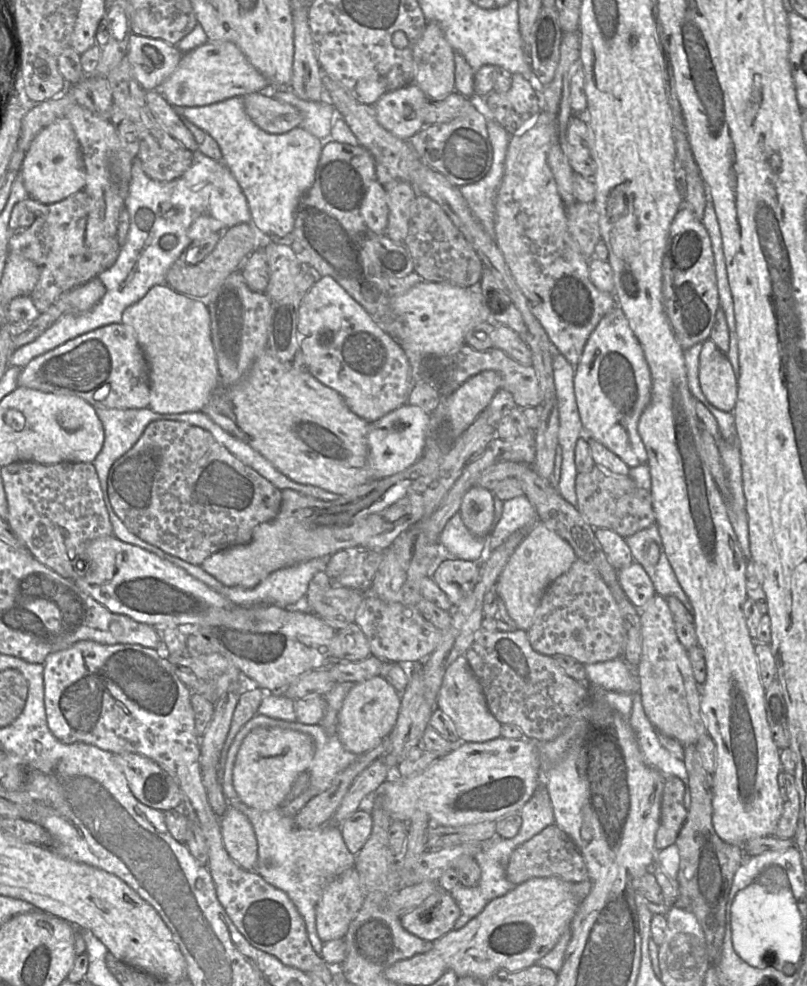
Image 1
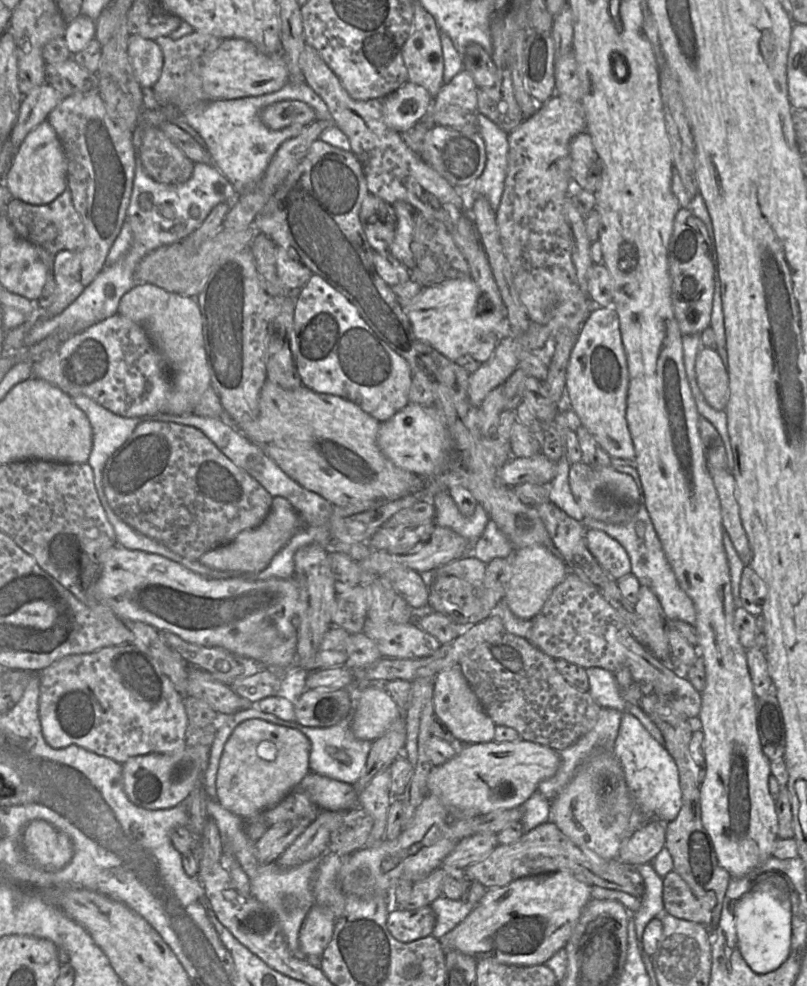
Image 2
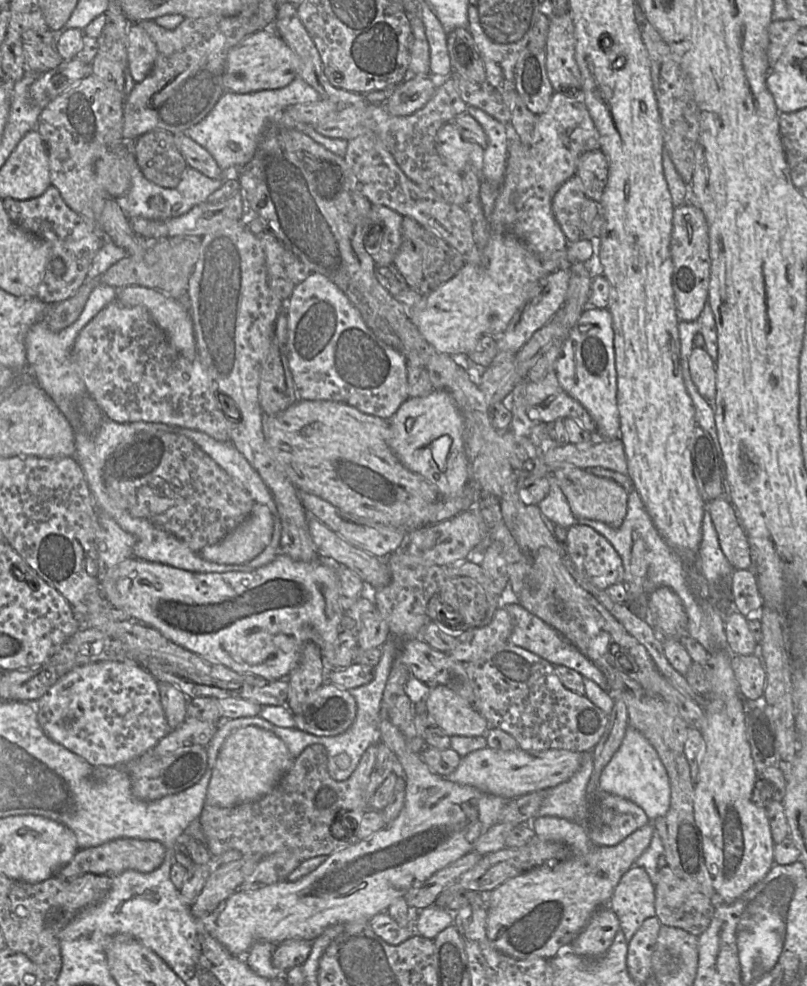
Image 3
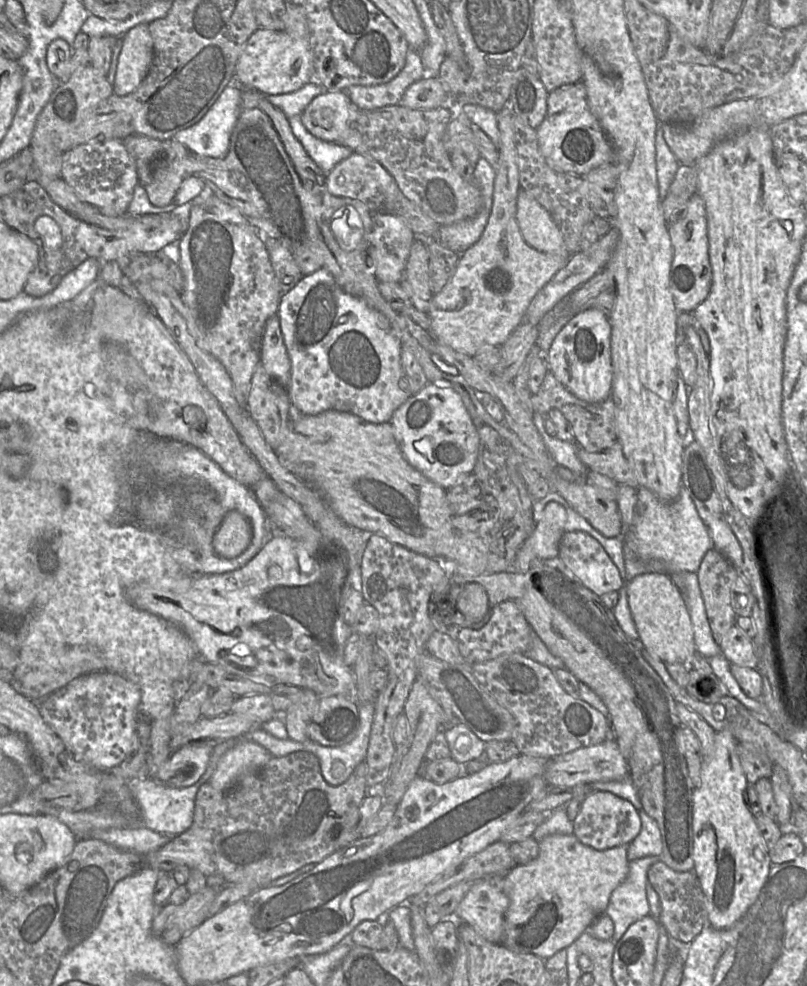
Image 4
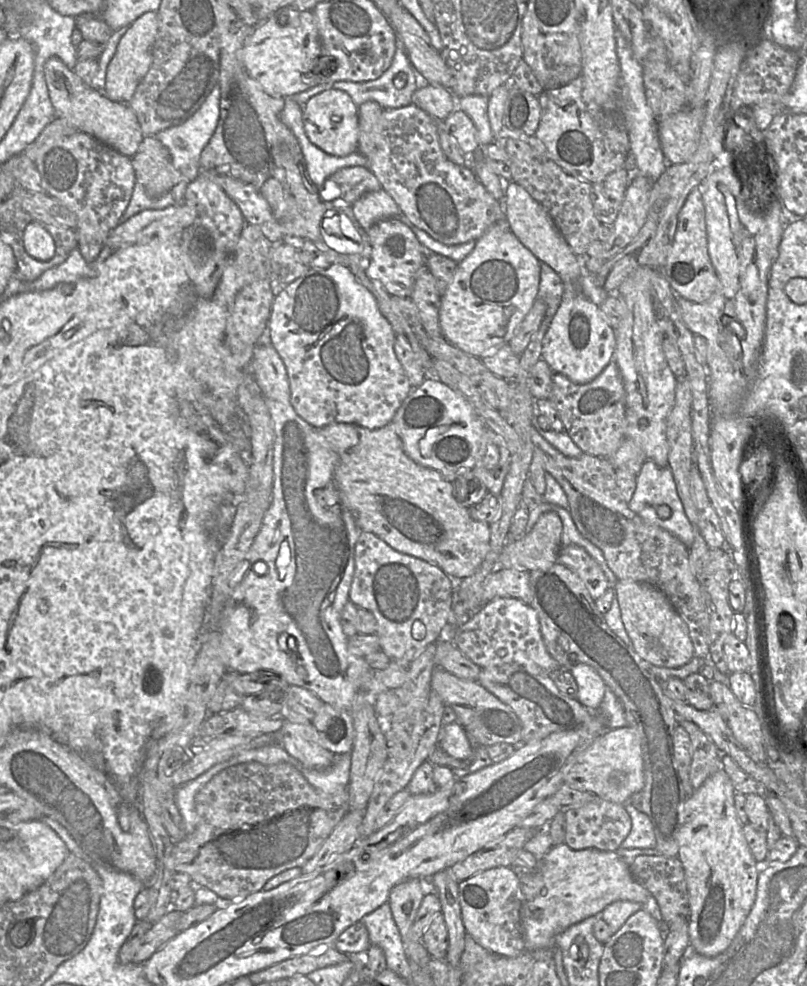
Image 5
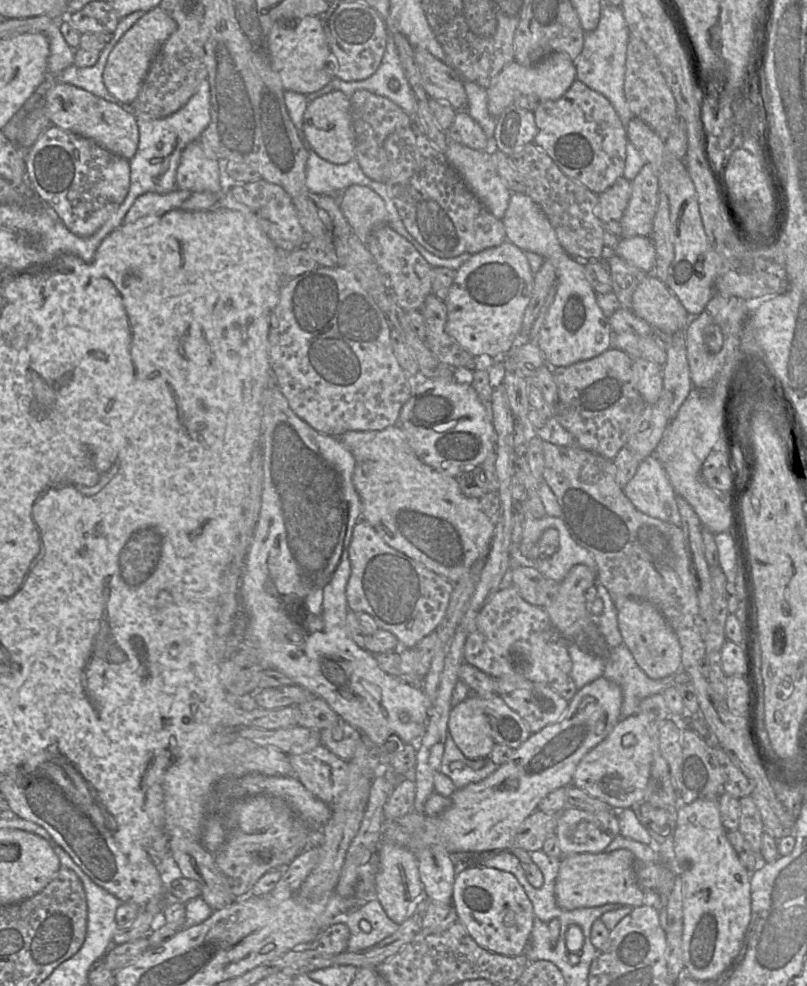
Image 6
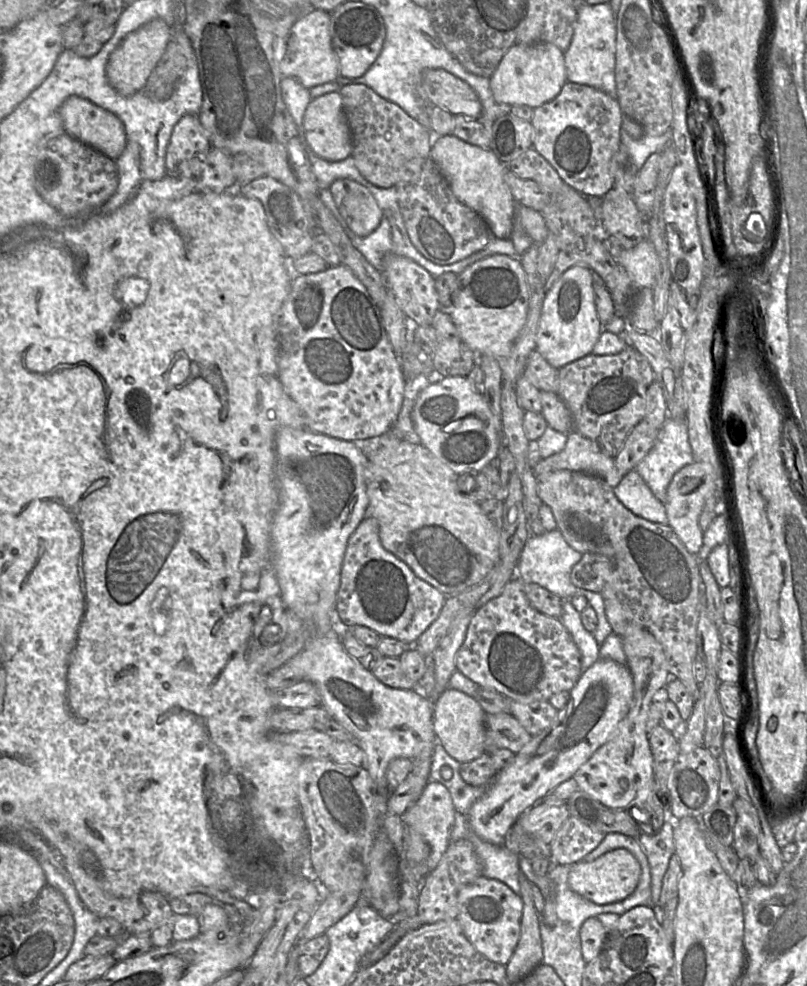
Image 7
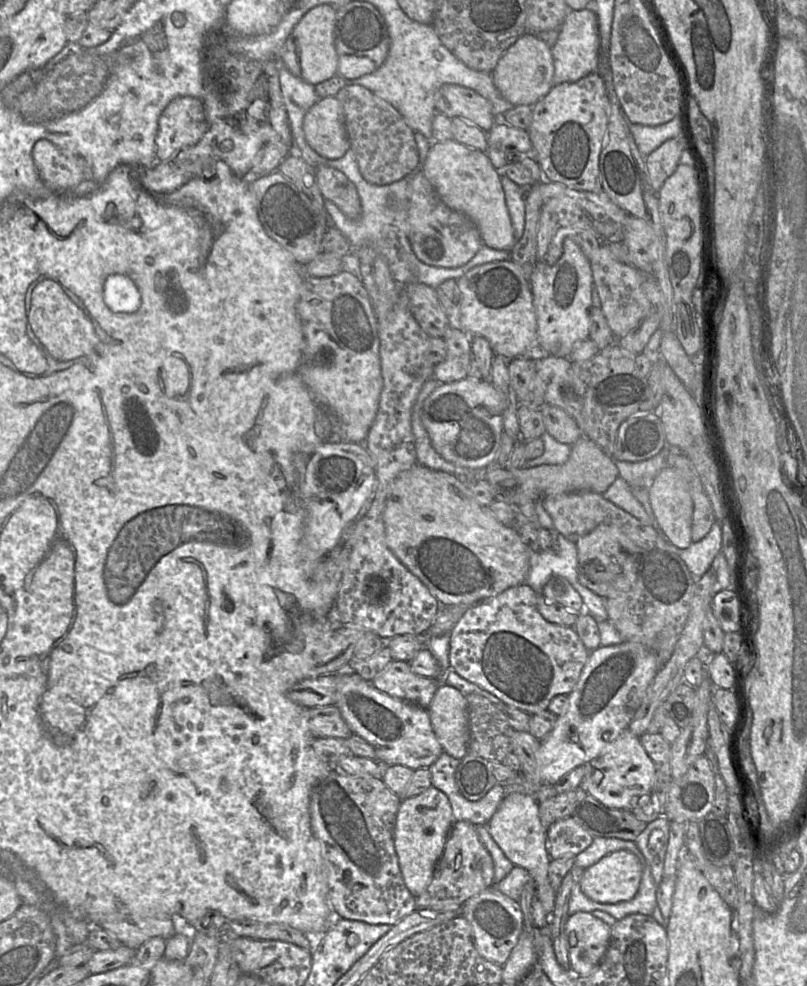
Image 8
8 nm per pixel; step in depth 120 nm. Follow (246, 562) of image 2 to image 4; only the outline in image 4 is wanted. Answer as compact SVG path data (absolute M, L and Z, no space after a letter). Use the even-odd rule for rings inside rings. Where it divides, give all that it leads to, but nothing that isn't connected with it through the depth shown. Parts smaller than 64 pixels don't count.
M228 512L213 535L214 552L223 558L241 555L252 540L252 527L247 518L237 512Z

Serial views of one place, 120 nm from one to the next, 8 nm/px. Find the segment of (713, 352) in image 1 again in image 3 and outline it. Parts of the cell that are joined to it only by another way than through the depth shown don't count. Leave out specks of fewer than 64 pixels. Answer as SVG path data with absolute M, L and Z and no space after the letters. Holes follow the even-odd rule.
M694 347L689 356L689 370L698 392L713 402L716 396L716 365L704 348Z

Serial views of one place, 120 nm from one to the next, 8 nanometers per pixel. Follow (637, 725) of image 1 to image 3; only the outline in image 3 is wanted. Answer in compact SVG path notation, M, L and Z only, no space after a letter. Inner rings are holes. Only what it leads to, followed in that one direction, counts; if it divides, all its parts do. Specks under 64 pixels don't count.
M628 726L623 741L599 778L600 793L624 797L641 807L650 822L666 815L670 807L670 781L657 751L642 733Z

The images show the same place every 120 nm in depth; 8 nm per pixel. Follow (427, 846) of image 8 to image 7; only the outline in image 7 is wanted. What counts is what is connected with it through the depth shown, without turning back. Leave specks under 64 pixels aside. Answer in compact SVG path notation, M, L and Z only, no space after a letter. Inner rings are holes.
M429 781L417 801L403 815L403 823L410 823L424 837L431 848L425 862L428 872L433 871L440 863L450 845L450 833L454 825L456 809L449 790L441 783Z

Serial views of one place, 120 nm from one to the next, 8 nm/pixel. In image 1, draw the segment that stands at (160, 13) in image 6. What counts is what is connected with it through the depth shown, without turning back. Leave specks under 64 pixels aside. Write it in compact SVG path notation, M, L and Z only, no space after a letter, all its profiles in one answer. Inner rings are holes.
M131 34L127 58L132 74L144 91L157 90L176 69L181 51L159 39Z

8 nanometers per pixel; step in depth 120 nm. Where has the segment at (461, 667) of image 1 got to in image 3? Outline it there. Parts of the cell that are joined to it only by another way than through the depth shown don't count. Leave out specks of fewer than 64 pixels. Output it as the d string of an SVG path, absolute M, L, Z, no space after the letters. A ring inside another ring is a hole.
M438 685L418 691L425 693L426 709L431 723L444 730L448 736L481 736L486 735L489 730L489 723L474 705L448 687Z

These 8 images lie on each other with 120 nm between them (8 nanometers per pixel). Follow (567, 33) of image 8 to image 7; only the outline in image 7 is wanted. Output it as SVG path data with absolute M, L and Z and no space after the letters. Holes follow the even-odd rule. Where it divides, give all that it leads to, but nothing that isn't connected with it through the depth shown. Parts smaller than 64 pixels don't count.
M608 3L597 5L577 4L577 18L569 48L563 53L567 82L596 88L617 98L615 81L616 16Z

